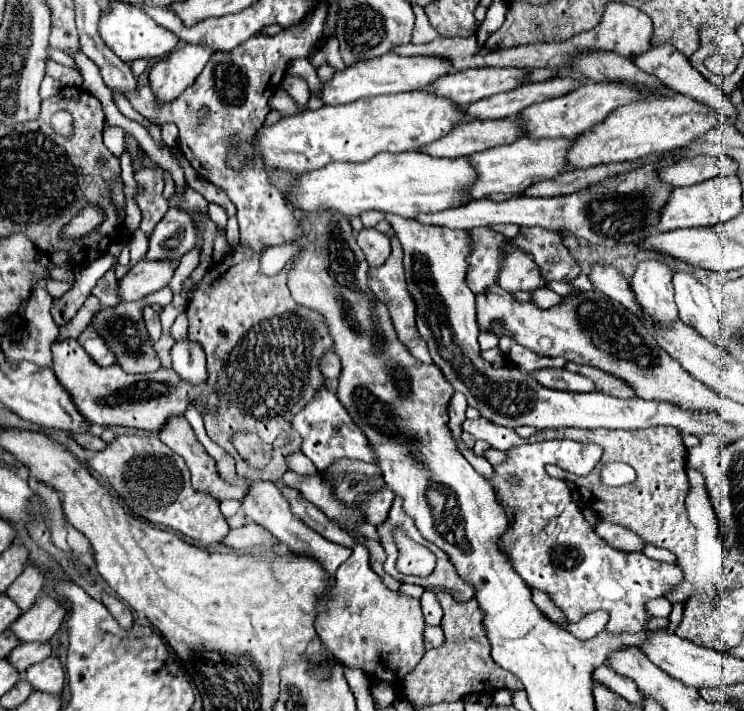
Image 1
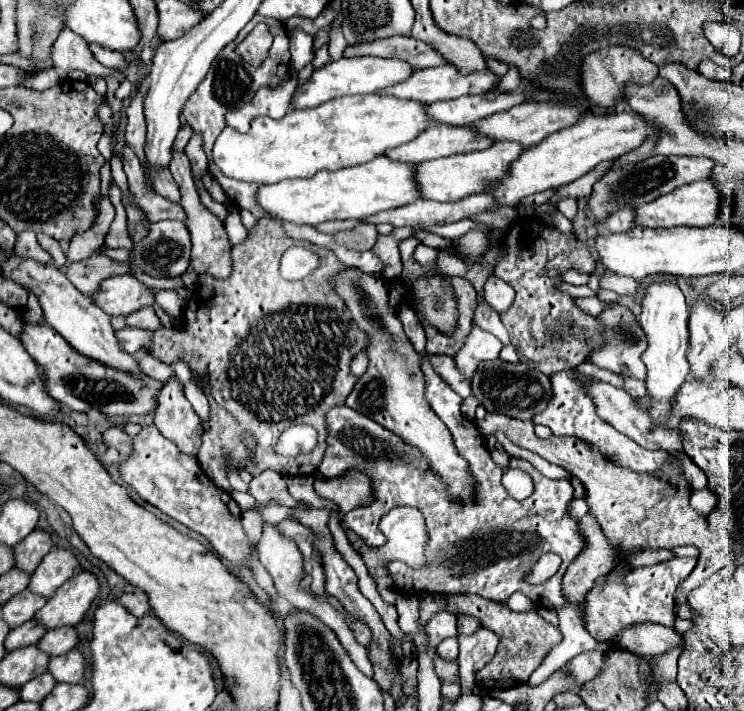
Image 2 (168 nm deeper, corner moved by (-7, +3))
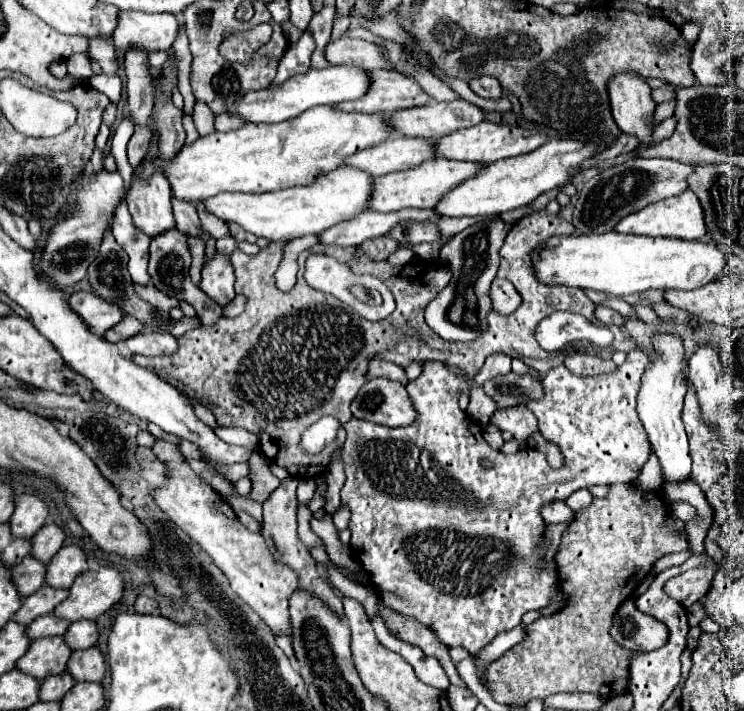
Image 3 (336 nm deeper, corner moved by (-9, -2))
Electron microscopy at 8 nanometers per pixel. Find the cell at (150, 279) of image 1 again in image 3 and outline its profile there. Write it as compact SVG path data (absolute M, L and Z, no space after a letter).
M74 292L68 296L68 302L74 312L82 316L82 320L90 326L90 330L98 336L104 336L106 330L116 326L124 318L124 310L104 302L98 294L92 292Z

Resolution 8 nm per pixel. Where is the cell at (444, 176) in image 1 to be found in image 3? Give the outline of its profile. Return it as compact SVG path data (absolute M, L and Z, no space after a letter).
M340 166L326 176L320 176L310 186L294 186L268 194L218 194L204 200L204 204L208 212L216 214L224 222L236 222L244 230L268 240L290 242L306 234L320 234L320 230L328 230L326 224L336 226L336 222L346 222L348 218L356 218L356 214L368 210L372 178L372 174L354 170L354 166Z

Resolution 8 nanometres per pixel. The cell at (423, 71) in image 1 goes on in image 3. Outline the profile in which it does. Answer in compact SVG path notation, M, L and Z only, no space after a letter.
M328 66L324 70L308 70L308 74L298 74L290 80L286 80L282 86L272 90L258 90L248 92L236 106L230 110L232 114L240 114L248 122L284 122L290 118L300 116L312 106L318 104L340 104L346 100L356 100L364 96L364 90L370 86L370 72L358 66Z

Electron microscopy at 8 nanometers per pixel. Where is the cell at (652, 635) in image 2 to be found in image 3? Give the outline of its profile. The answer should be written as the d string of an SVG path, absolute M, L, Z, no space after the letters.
M628 602L628 614L614 614L610 634L620 646L628 650L640 648L642 652L658 650L668 640L668 628L656 618L636 610L634 602Z

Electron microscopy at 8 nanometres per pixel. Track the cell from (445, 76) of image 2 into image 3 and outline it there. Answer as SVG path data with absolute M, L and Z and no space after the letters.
M372 70L372 84L364 98L342 102L336 108L348 112L394 112L428 104L430 96L412 78L396 70Z

